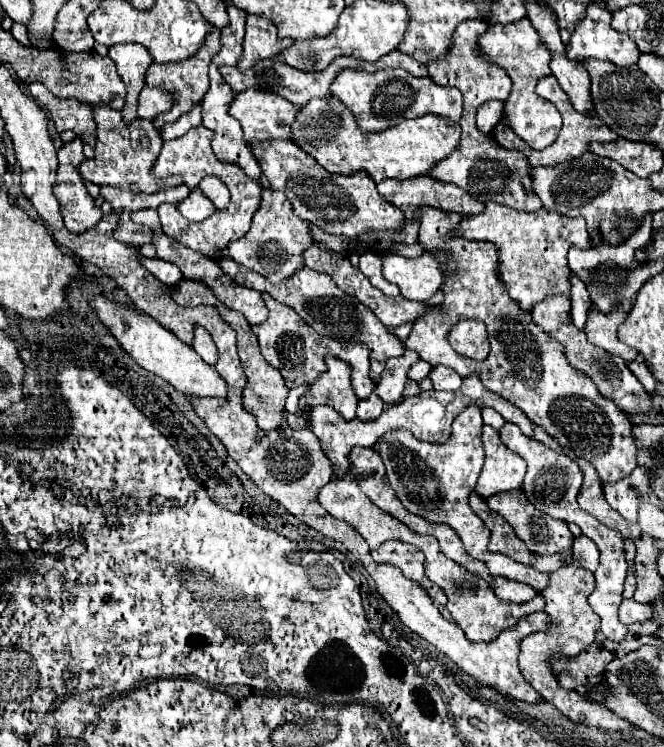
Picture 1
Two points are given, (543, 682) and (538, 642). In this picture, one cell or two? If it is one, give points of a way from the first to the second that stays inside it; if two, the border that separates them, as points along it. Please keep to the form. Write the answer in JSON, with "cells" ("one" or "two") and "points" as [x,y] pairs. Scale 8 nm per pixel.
{"cells":"one","points":[[541,668]]}

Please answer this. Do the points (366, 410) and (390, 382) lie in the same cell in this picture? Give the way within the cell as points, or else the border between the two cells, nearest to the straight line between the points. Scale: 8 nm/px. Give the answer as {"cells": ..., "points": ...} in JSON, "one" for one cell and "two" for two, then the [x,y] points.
{"cells":"two","points":[[376,390],[376,392],[381,396],[381,399],[383,399],[383,401],[387,405]]}

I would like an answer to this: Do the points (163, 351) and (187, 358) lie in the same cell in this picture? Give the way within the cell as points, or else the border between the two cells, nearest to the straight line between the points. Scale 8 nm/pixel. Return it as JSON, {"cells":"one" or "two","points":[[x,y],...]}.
{"cells":"one","points":[[175,354]]}

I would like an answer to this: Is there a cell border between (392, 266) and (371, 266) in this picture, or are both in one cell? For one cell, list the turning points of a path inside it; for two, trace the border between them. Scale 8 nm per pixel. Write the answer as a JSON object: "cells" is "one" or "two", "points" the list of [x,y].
{"cells":"two","points":[[383,256],[383,277],[385,277],[387,281],[391,281],[391,283],[397,285],[397,287],[399,287],[400,289],[400,294]]}

